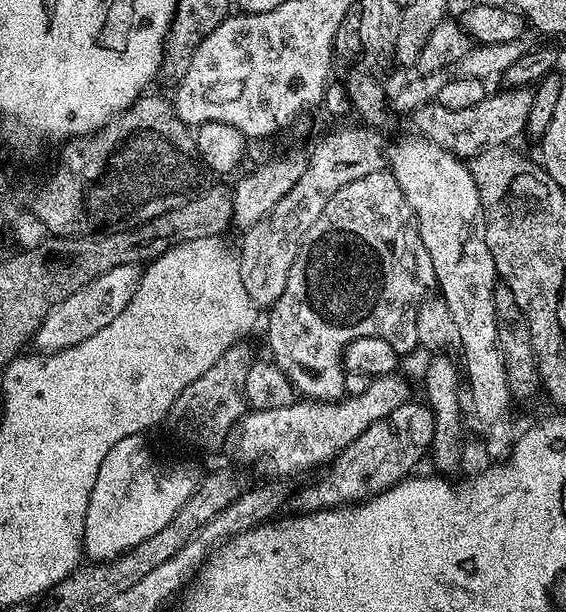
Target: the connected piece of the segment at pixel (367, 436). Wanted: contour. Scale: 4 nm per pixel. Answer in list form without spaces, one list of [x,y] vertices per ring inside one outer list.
[[[422,400],[406,401],[393,415],[373,423],[349,447],[345,447],[330,466],[327,481],[331,489],[303,489],[292,496],[289,505],[299,513],[312,513],[316,509],[338,506],[340,503],[358,503],[376,497],[397,482],[412,476],[415,464],[428,456],[434,439],[434,415]]]

